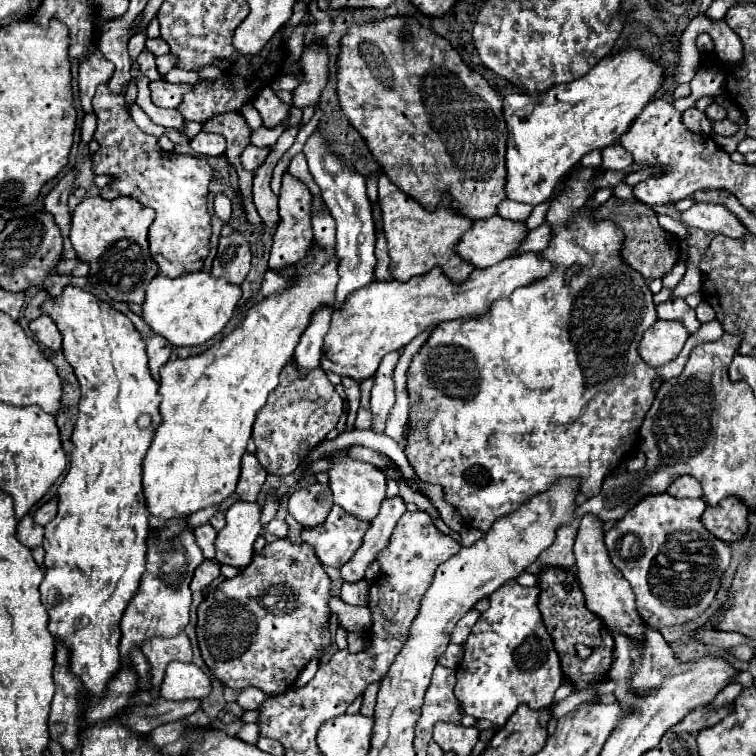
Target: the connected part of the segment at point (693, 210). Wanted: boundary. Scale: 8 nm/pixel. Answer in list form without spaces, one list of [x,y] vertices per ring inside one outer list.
[[[696,203],[682,213],[682,223],[688,227],[698,227],[710,233],[722,233],[726,237],[742,237],[746,227],[722,205]]]

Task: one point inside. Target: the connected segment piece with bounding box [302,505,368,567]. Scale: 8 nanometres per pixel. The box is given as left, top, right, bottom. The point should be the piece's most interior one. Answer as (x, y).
(336, 540)

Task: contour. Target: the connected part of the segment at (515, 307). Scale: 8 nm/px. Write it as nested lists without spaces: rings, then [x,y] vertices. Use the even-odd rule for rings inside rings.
[[[582,167],[580,171],[572,171],[570,173],[570,183],[566,187],[564,193],[560,193],[554,201],[552,207],[548,209],[546,221],[552,225],[554,229],[554,237],[548,245],[548,249],[542,251],[542,255],[546,259],[550,259],[556,265],[556,271],[552,271],[552,275],[548,275],[542,281],[536,281],[532,285],[520,287],[512,293],[512,297],[508,299],[498,299],[490,311],[484,317],[476,317],[476,319],[458,319],[458,321],[448,321],[448,323],[440,323],[440,327],[436,327],[428,341],[418,349],[418,353],[412,357],[410,369],[406,373],[406,389],[408,389],[408,397],[410,397],[410,431],[408,431],[408,441],[406,441],[406,457],[410,461],[410,465],[414,467],[414,471],[418,473],[418,477],[428,483],[428,485],[440,485],[444,489],[444,501],[450,503],[456,513],[460,513],[460,517],[464,519],[466,527],[474,527],[480,531],[488,531],[490,525],[498,519],[504,517],[512,511],[516,511],[516,507],[520,507],[520,503],[524,503],[528,497],[532,497],[532,493],[540,493],[546,491],[558,477],[580,477],[582,481],[582,495],[586,497],[594,497],[598,495],[602,481],[606,475],[610,475],[622,459],[626,459],[628,455],[634,455],[634,451],[638,449],[638,429],[642,425],[642,419],[646,415],[646,411],[650,409],[656,393],[652,391],[652,381],[656,377],[668,381],[676,375],[682,373],[688,357],[698,344],[701,342],[714,341],[719,339],[723,333],[723,327],[717,319],[701,324],[700,329],[691,335],[686,341],[681,352],[673,360],[673,367],[648,367],[648,377],[638,377],[636,369],[642,363],[642,359],[638,357],[636,345],[640,341],[640,335],[644,329],[648,329],[656,319],[656,307],[652,303],[652,293],[644,283],[644,277],[640,277],[640,273],[632,271],[628,265],[624,265],[624,261],[620,259],[620,243],[622,243],[622,235],[616,229],[614,223],[594,223],[592,213],[584,211],[584,205],[588,201],[588,197],[594,193],[594,187],[590,187],[590,179],[596,175],[596,169],[588,169]],[[572,265],[580,265],[582,273],[576,275],[576,279],[572,279],[568,285],[564,283],[564,271],[566,267]]]

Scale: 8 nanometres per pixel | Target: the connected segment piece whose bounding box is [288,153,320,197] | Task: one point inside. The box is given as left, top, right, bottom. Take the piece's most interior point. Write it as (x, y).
(298, 168)

